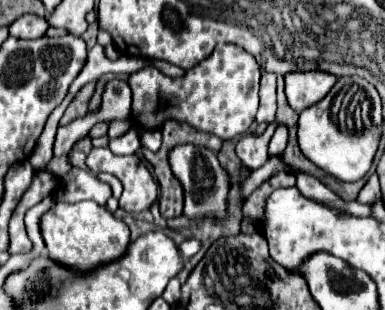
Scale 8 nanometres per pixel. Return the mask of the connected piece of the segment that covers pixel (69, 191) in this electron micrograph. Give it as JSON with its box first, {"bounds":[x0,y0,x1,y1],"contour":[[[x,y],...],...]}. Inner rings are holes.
{"bounds":[56,168,112,206],"contour":[[[72,168],[66,176],[60,178],[60,188],[56,192],[56,198],[62,202],[72,202],[72,204],[82,200],[94,200],[100,206],[104,206],[110,194],[112,190],[108,188],[108,184],[100,182],[96,174],[80,170],[80,168]]]}

